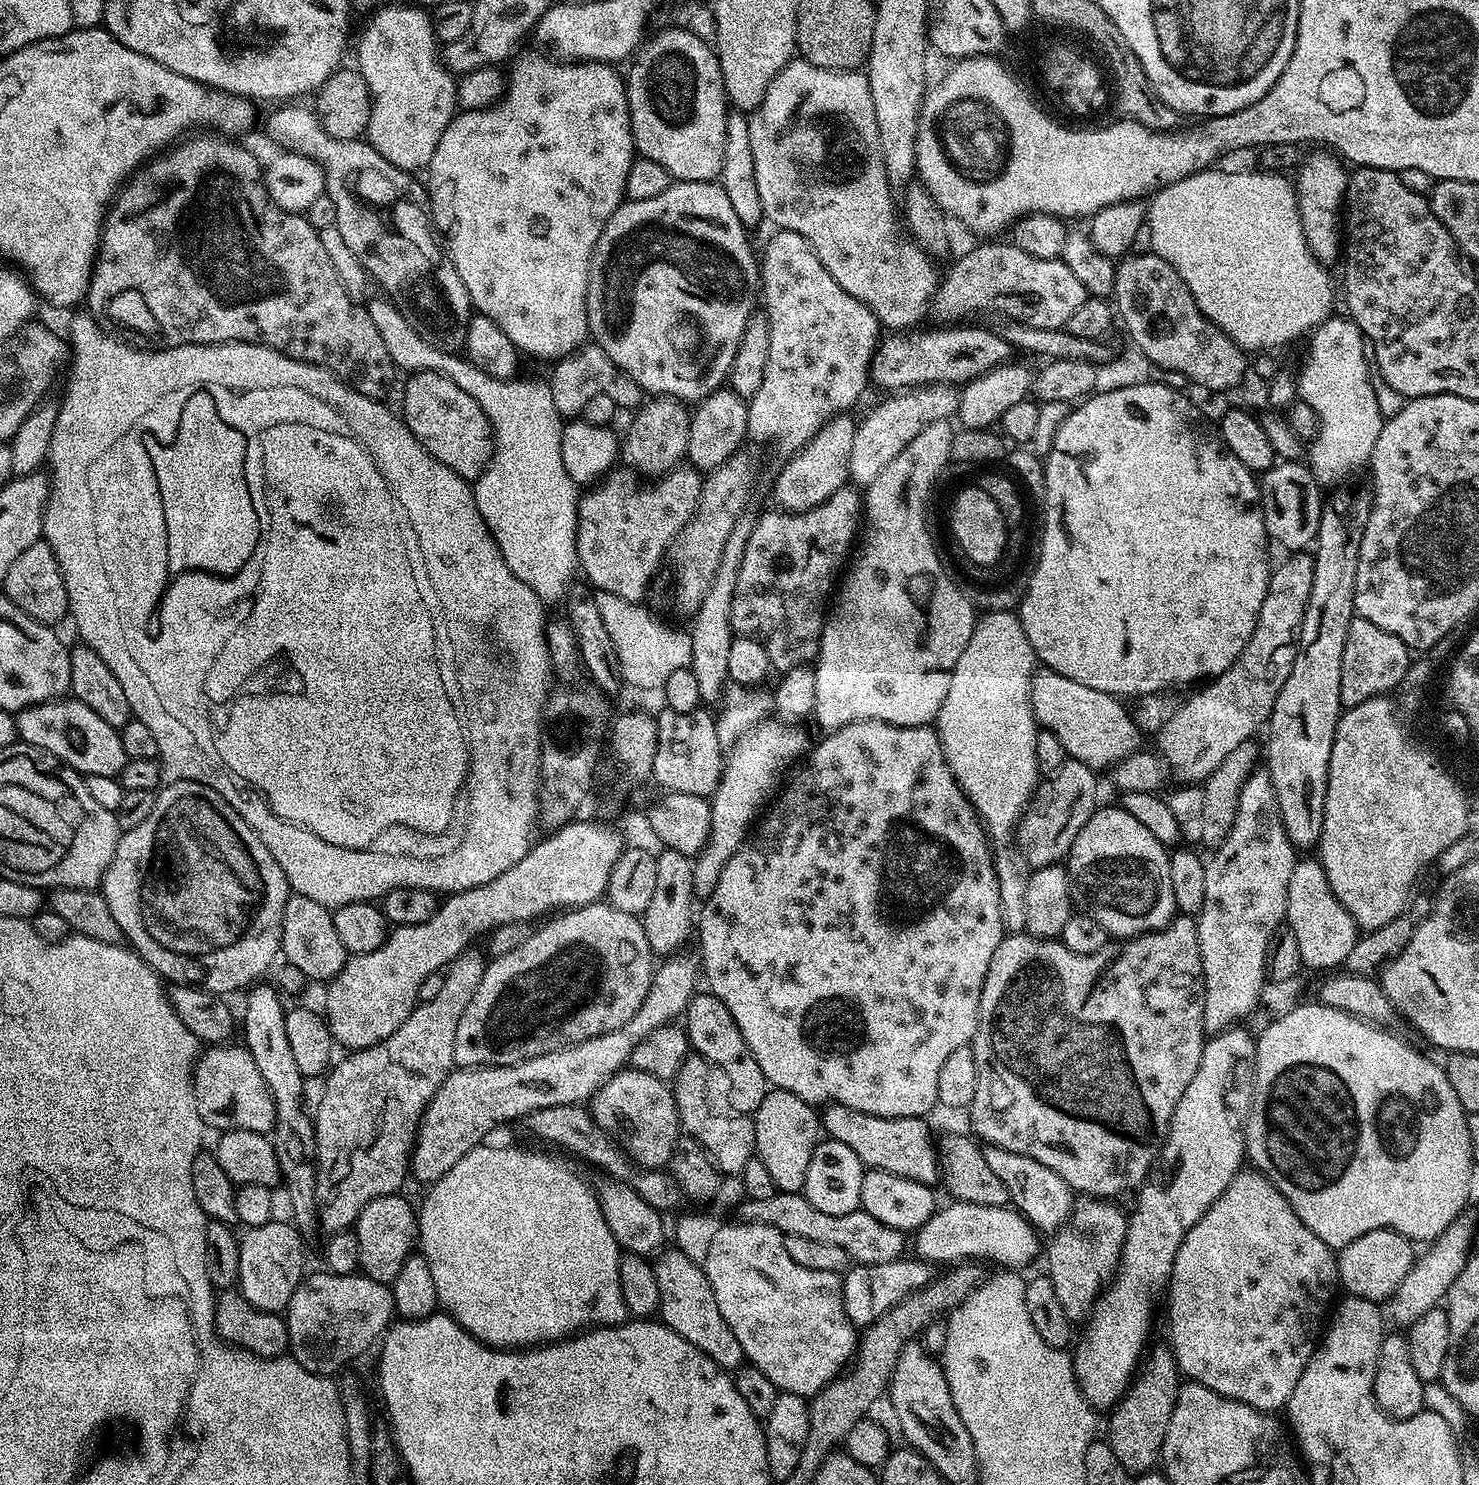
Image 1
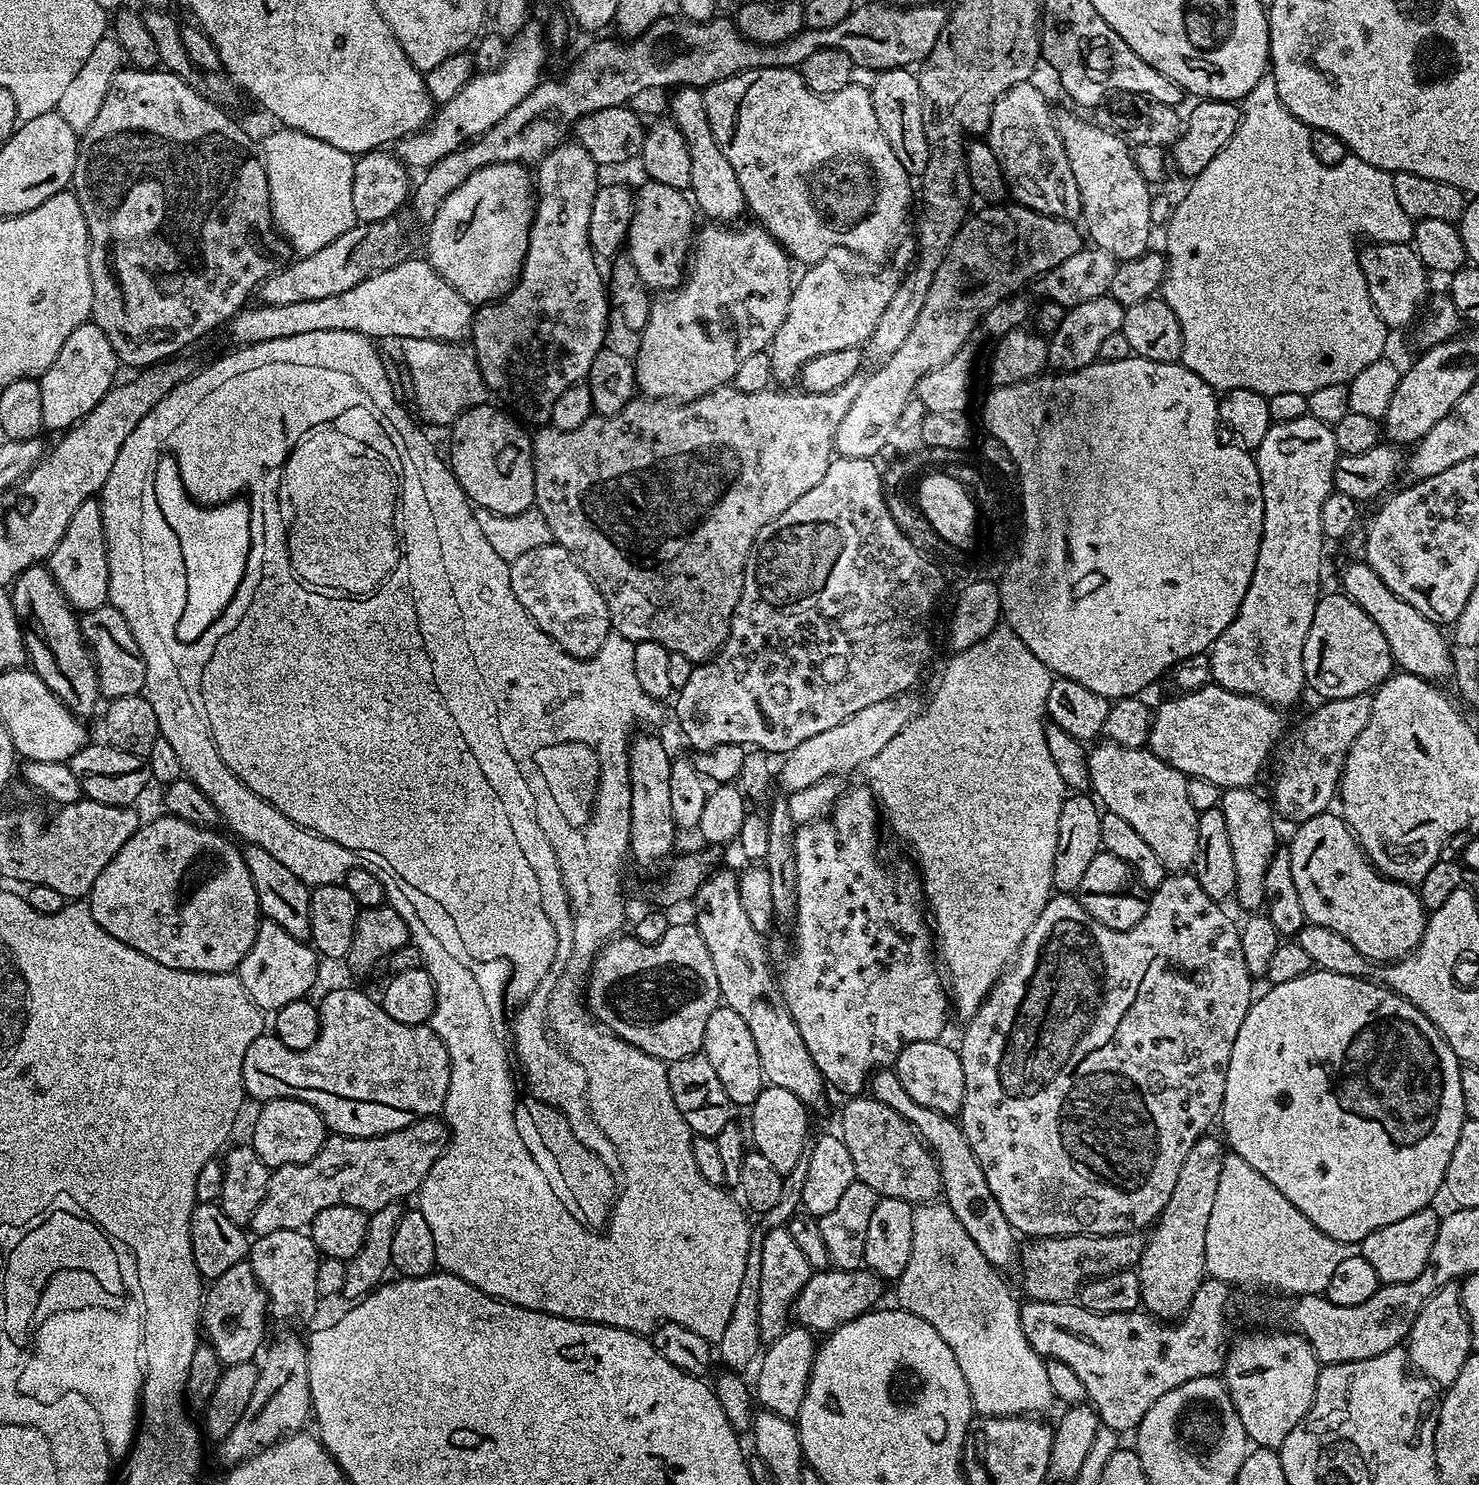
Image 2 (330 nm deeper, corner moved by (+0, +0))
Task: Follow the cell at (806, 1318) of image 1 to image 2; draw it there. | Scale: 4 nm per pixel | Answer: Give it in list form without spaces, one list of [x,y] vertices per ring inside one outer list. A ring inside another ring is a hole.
[[[787,1227],[770,1230],[762,1246],[762,1298],[758,1298],[758,1326],[760,1339],[764,1342],[774,1341],[788,1331],[796,1299],[814,1271],[807,1254],[789,1232]]]

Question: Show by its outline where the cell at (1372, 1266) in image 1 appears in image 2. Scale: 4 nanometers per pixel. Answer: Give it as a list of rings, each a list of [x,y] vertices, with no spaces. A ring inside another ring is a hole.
[[[1431,1207],[1410,1214],[1410,1218],[1401,1218],[1398,1222],[1390,1222],[1390,1226],[1382,1226],[1360,1241],[1359,1255],[1374,1266],[1374,1274],[1378,1274],[1381,1285],[1410,1282],[1422,1274],[1426,1262],[1430,1258],[1430,1250],[1434,1250],[1434,1238],[1438,1238],[1438,1226],[1441,1213],[1432,1212]]]

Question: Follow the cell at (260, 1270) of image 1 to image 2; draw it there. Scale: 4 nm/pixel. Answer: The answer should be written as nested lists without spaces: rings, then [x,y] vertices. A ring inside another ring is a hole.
[[[241,1262],[230,1266],[226,1274],[211,1281],[202,1305],[202,1332],[208,1335],[205,1336],[207,1343],[218,1354],[221,1364],[227,1366],[255,1361],[265,1343],[264,1323],[267,1320],[270,1320],[268,1296],[262,1290],[251,1264]]]

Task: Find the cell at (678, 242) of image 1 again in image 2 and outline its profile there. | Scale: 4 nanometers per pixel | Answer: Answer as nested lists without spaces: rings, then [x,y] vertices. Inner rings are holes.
[[[644,182],[638,188],[636,213],[630,222],[626,250],[649,289],[675,290],[680,287],[686,276],[684,263],[687,260],[689,263],[690,253],[694,248],[694,233],[698,228],[696,216],[698,217],[698,212],[693,201],[681,189],[655,182]]]

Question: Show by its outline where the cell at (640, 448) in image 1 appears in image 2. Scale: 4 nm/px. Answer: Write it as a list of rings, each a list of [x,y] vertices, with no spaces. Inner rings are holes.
[[[712,222],[707,225],[709,228],[702,228],[694,254],[696,270],[693,274],[691,271],[679,288],[665,291],[653,299],[650,318],[638,336],[640,349],[634,352],[636,383],[645,397],[683,402],[697,400],[702,394],[731,385],[742,362],[746,362],[750,354],[765,351],[774,334],[778,334],[778,326],[782,326],[790,306],[794,264],[767,229],[759,223],[751,223],[745,228],[736,228],[740,226],[721,226]]]

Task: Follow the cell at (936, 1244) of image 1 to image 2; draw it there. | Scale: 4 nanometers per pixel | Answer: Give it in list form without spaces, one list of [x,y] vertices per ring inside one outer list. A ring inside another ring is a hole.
[[[837,1268],[832,1272],[813,1271],[806,1286],[796,1299],[794,1320],[801,1328],[816,1334],[833,1332],[838,1326],[858,1318],[864,1312],[873,1311],[881,1303],[880,1295],[886,1287],[885,1281],[871,1270],[859,1268]],[[880,1300],[880,1301],[879,1301]]]

